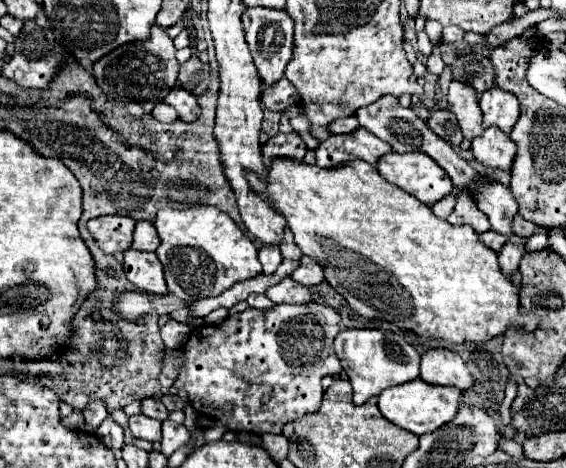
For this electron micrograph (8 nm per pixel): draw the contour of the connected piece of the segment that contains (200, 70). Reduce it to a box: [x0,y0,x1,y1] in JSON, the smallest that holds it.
[178,56,210,96]

